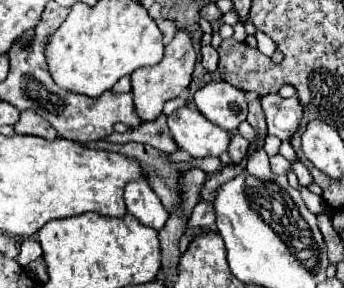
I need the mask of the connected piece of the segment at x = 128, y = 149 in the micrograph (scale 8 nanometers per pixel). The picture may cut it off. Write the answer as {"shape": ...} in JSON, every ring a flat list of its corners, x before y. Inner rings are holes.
{"shape":[[95,140,95,142,87,142,83,146,117,152,117,154,123,154,127,158,137,160,141,164,141,170,143,170,147,184,159,196,161,204,167,210,173,210,175,200,179,200,177,178,181,176,181,172,177,172,169,166,169,158,163,152,159,152,151,146,143,146,143,144,111,144,107,140]]}

